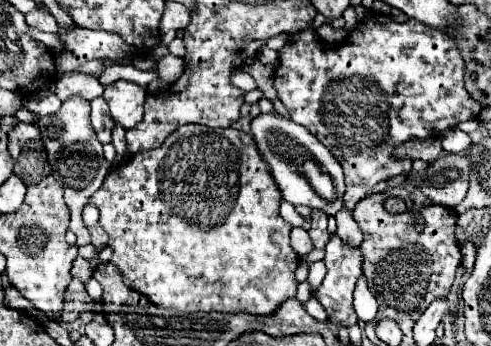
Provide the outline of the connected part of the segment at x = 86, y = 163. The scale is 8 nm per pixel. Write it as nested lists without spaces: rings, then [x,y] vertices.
[[[69,98],[61,104],[61,108],[55,112],[55,114],[49,114],[49,116],[43,116],[41,122],[37,124],[39,130],[41,130],[41,136],[43,136],[43,144],[45,144],[45,150],[47,150],[47,156],[49,156],[49,164],[51,164],[51,174],[57,182],[63,184],[65,188],[65,202],[71,210],[71,224],[69,224],[69,230],[73,232],[73,222],[81,222],[83,228],[85,222],[83,222],[83,208],[87,204],[87,200],[97,192],[97,188],[103,184],[111,164],[103,158],[103,144],[97,140],[95,136],[95,130],[91,126],[91,118],[89,118],[89,100],[85,98]]]

